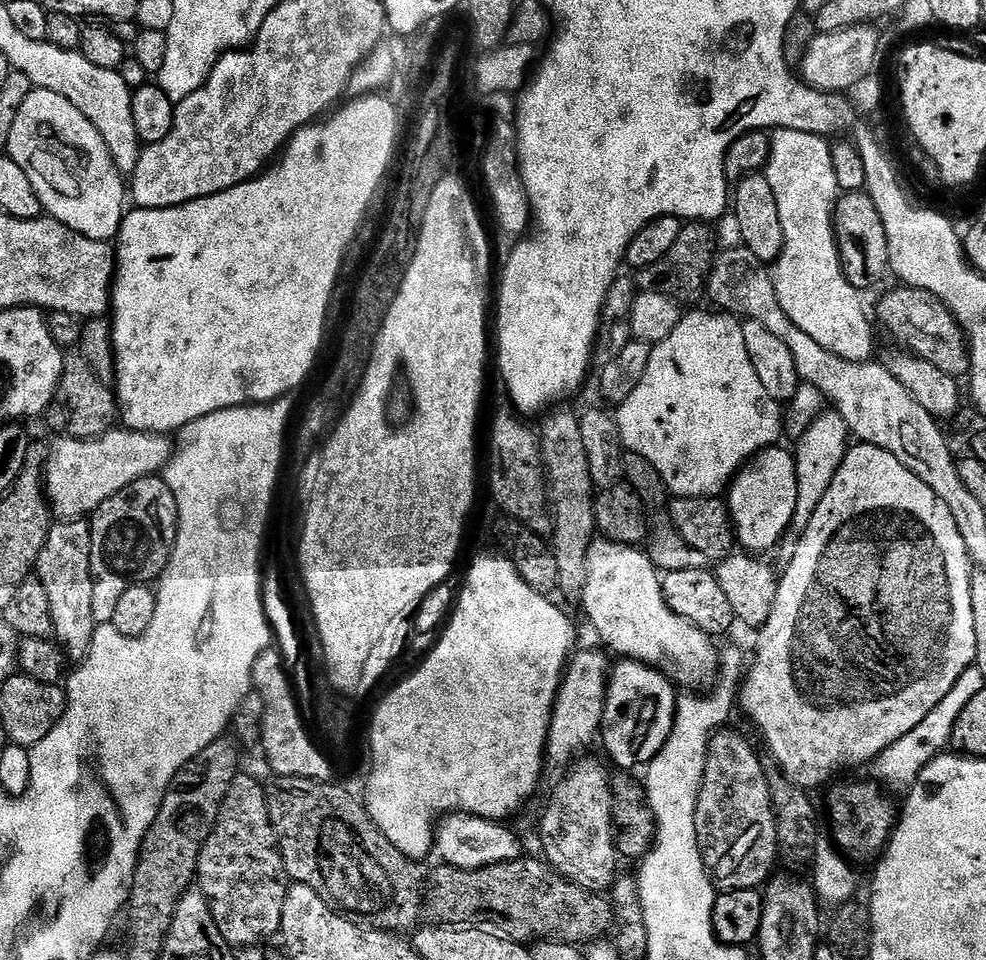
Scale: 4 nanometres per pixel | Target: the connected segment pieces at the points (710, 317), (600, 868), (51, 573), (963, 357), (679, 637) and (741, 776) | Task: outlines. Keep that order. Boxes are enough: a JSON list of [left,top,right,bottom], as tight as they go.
[[615,311,784,498],[540,758,622,894],[35,518,98,662],[880,286,970,378],[580,538,721,690],[696,731,778,892]]

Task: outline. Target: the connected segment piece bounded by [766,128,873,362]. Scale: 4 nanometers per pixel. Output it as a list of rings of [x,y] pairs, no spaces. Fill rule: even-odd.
[[[777,128],[770,140],[770,153],[768,163],[766,165],[766,175],[770,186],[774,190],[774,198],[778,202],[778,214],[782,218],[782,231],[784,231],[784,247],[780,250],[774,261],[774,267],[771,269],[773,284],[777,288],[777,296],[781,306],[794,324],[802,330],[806,330],[806,334],[810,334],[810,338],[814,342],[818,342],[818,346],[822,346],[826,350],[830,350],[834,354],[838,354],[843,360],[855,360],[857,362],[868,362],[873,359],[872,356],[872,328],[868,325],[868,316],[864,313],[864,300],[861,289],[855,288],[848,280],[848,275],[844,273],[844,261],[840,258],[840,241],[836,231],[836,206],[842,195],[840,187],[840,177],[836,171],[836,161],[832,159],[833,145],[829,143],[825,137],[815,136],[814,134],[806,134],[802,130],[790,130],[789,128]]]

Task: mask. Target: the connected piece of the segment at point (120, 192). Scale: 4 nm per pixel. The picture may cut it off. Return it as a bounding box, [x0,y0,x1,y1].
[6,87,126,242]

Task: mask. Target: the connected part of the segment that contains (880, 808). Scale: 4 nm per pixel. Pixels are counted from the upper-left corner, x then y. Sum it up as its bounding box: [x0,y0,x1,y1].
[828,780,898,862]

